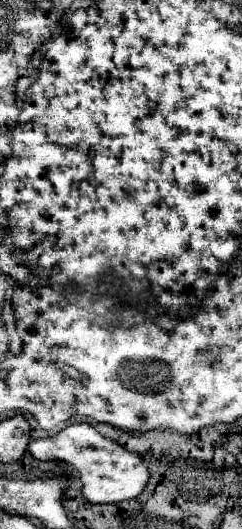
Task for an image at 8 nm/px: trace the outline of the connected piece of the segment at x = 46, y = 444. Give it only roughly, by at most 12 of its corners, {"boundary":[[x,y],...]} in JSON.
{"boundary":[[89,423],[31,441],[35,459],[81,473],[91,503],[135,499],[149,481],[137,453]]}

